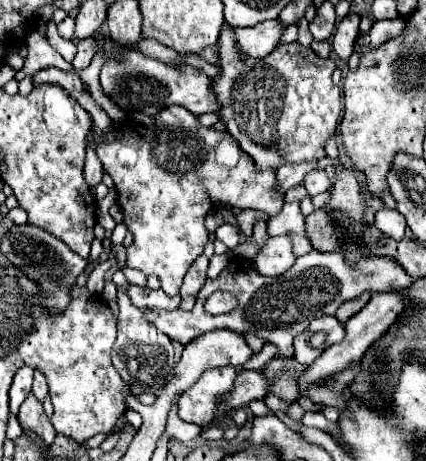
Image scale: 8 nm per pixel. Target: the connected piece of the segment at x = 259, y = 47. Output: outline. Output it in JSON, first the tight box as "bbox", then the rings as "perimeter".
{"bbox":[235,19,287,59],"perimeter":[[[273,19],[273,21],[257,23],[257,27],[235,29],[235,35],[237,35],[237,43],[241,45],[241,51],[245,55],[261,59],[277,47],[285,29],[287,29],[287,25],[283,25],[279,19]]]}

